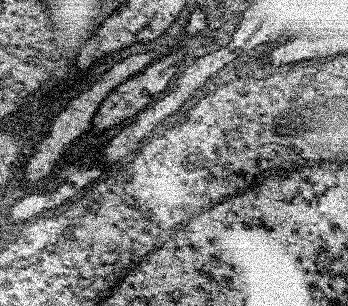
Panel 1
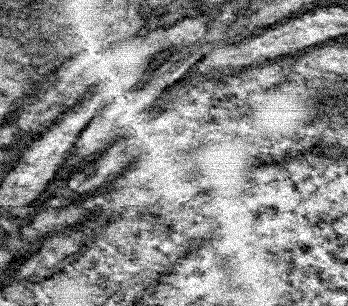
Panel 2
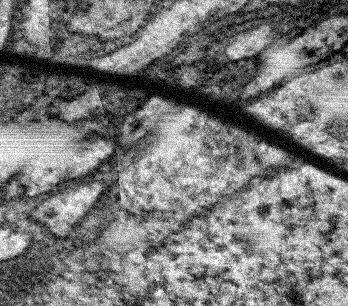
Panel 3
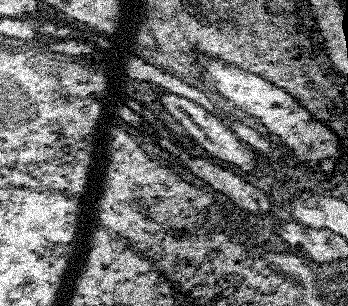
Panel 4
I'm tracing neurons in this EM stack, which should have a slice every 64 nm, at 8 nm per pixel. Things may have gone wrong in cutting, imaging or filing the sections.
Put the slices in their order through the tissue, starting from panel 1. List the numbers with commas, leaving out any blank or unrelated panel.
1, 2, 4, 3

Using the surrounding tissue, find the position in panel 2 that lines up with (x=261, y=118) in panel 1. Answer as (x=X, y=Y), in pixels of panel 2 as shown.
(x=238, y=109)

